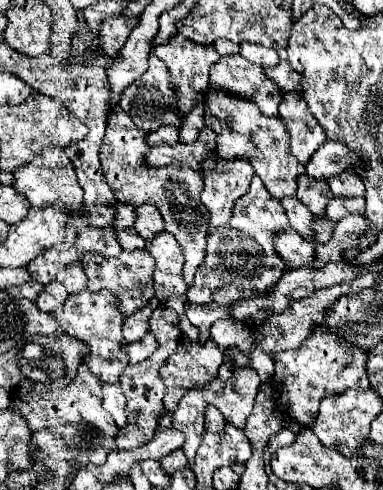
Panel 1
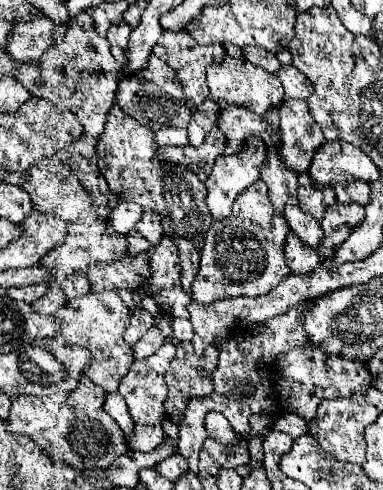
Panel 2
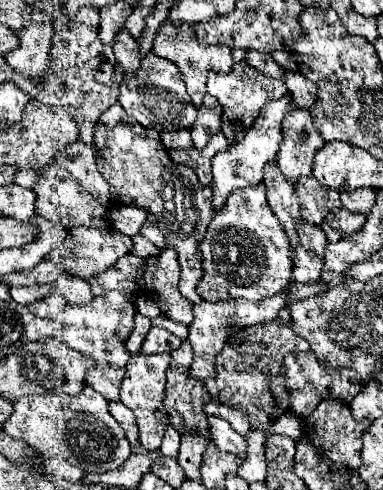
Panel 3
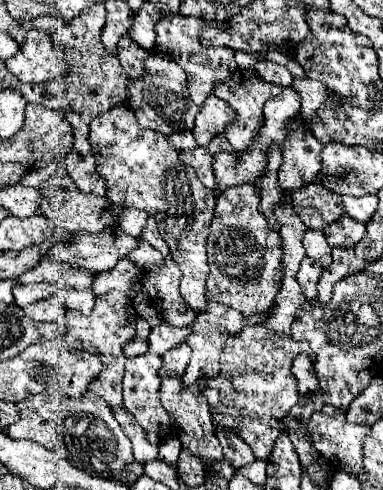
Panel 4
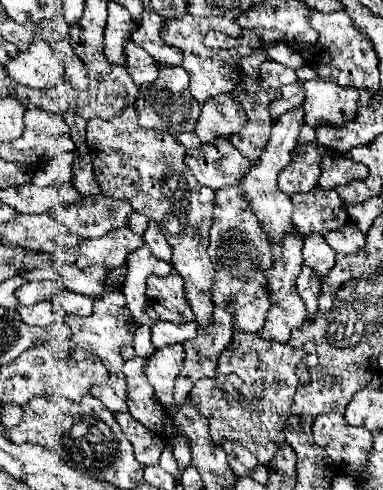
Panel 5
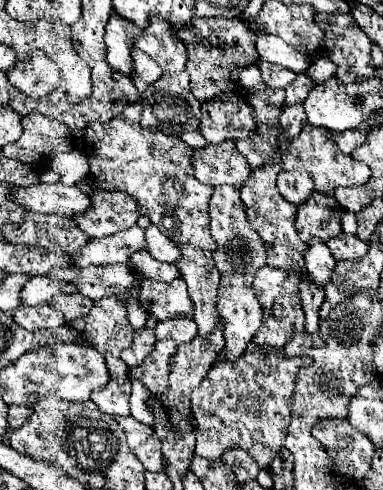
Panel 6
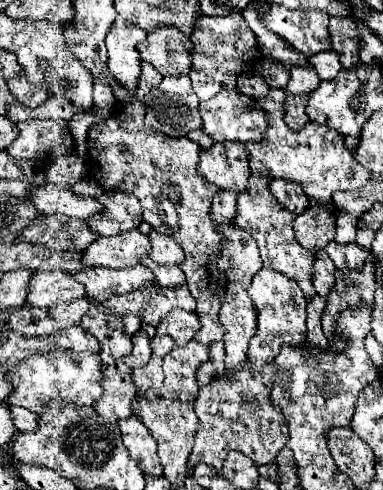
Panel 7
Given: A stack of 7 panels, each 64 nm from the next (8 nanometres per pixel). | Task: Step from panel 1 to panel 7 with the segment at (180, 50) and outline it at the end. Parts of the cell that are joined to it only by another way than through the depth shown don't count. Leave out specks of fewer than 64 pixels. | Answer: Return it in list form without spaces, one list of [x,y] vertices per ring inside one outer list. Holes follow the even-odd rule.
[[[234,12],[224,18],[208,18],[200,16],[194,24],[192,36],[190,36],[194,48],[192,48],[192,68],[190,68],[190,80],[196,96],[200,100],[208,100],[216,96],[220,90],[236,88],[236,80],[240,74],[250,70],[252,62],[260,56],[256,36],[244,22],[242,14]]]

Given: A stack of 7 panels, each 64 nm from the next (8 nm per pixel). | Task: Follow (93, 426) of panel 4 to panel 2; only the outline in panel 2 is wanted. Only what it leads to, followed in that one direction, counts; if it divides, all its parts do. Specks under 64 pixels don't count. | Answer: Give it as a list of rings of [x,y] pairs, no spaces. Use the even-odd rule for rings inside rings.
[[[82,374],[76,390],[72,392],[52,392],[44,396],[18,396],[12,400],[12,410],[8,418],[8,430],[16,434],[30,436],[50,458],[62,456],[70,460],[72,454],[82,458],[82,468],[108,468],[112,460],[128,450],[124,444],[124,432],[120,426],[104,412],[104,390],[96,386],[86,374]]]

